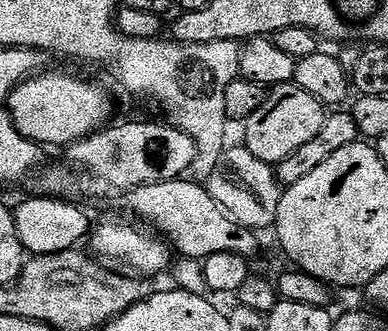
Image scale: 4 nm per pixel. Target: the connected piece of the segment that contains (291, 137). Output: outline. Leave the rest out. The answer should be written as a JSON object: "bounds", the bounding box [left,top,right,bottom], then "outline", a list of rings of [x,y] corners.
{"bounds":[245,83,328,166],"outline":[[[294,83],[274,86],[268,92],[265,103],[253,111],[253,115],[247,118],[247,141],[245,147],[271,166],[278,166],[280,161],[289,159],[297,147],[302,147],[321,131],[321,127],[327,122],[328,114],[325,107],[309,91],[301,91],[301,87]]]}

